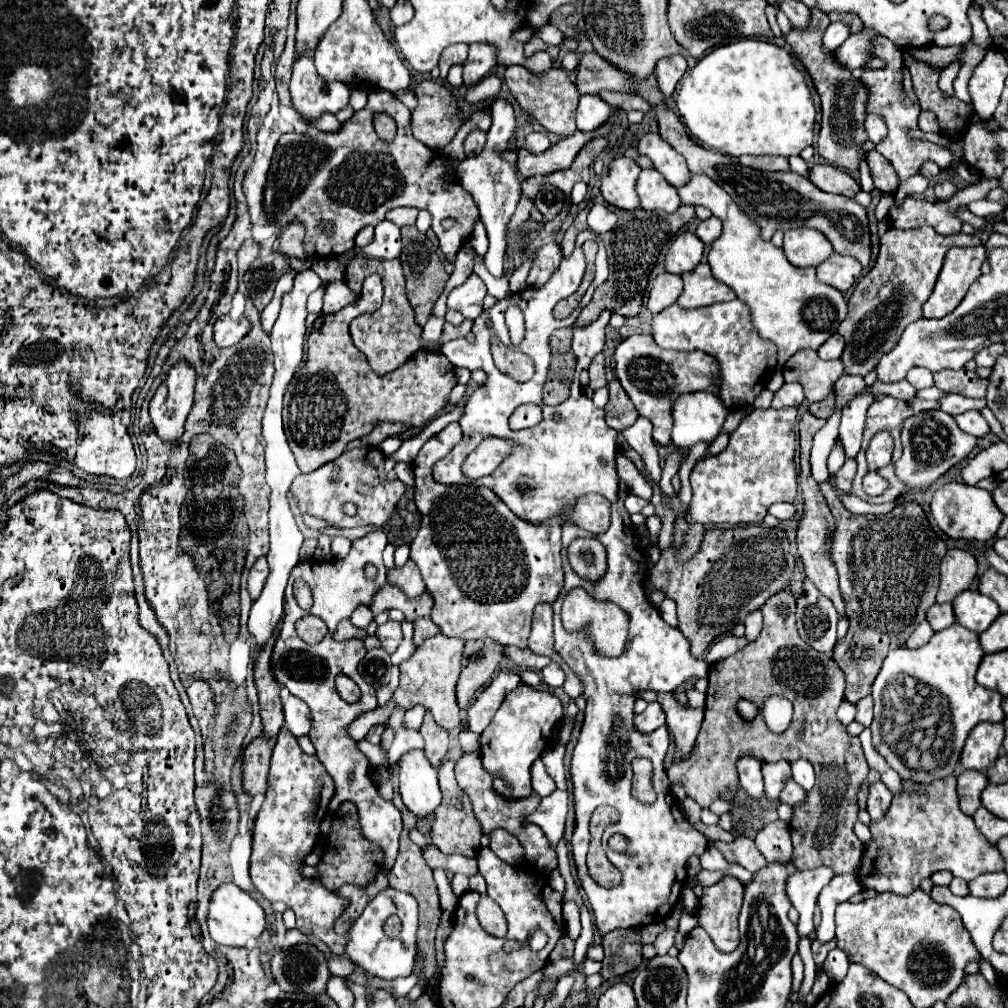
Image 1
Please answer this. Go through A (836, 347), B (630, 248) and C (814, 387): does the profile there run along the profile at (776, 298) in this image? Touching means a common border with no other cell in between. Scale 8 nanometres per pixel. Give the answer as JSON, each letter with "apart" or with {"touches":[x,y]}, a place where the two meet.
{"A":{"touches":[826,339]},"B":{"touches":[688,204]},"C":{"touches":[795,353]}}

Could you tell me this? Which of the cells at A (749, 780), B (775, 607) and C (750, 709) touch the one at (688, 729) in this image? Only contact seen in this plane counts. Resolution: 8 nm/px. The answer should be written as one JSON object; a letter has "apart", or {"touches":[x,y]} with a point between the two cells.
{"A":"apart","B":{"touches":[698,729]},"C":"apart"}

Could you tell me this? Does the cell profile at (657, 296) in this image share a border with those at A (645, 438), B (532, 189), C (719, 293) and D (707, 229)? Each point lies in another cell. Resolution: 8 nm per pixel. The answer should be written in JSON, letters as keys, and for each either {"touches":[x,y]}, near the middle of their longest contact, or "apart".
{"A":"apart","B":"apart","C":{"touches":[682,288]},"D":"apart"}

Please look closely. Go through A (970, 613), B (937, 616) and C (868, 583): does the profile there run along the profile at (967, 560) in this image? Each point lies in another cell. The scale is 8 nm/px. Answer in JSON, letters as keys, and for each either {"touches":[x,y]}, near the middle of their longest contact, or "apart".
{"A":{"touches":[958,593]},"B":{"touches":[944,603]},"C":{"touches":[939,576]}}

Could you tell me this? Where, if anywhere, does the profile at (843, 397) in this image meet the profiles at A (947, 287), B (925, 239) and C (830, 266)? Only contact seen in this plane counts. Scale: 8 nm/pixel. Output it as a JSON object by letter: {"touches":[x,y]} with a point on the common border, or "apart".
{"A":"apart","B":{"touches":[854,374]},"C":"apart"}

